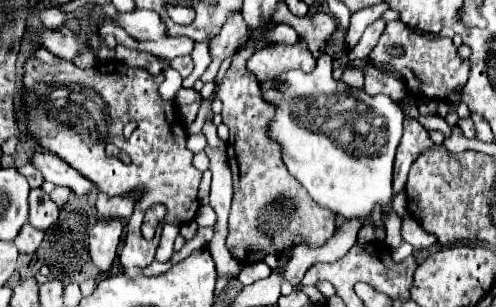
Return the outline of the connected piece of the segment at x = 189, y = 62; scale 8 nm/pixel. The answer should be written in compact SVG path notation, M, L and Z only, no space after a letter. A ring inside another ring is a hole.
M187 54L187 56L177 56L169 62L183 78L187 78L191 72L193 72L193 58Z

